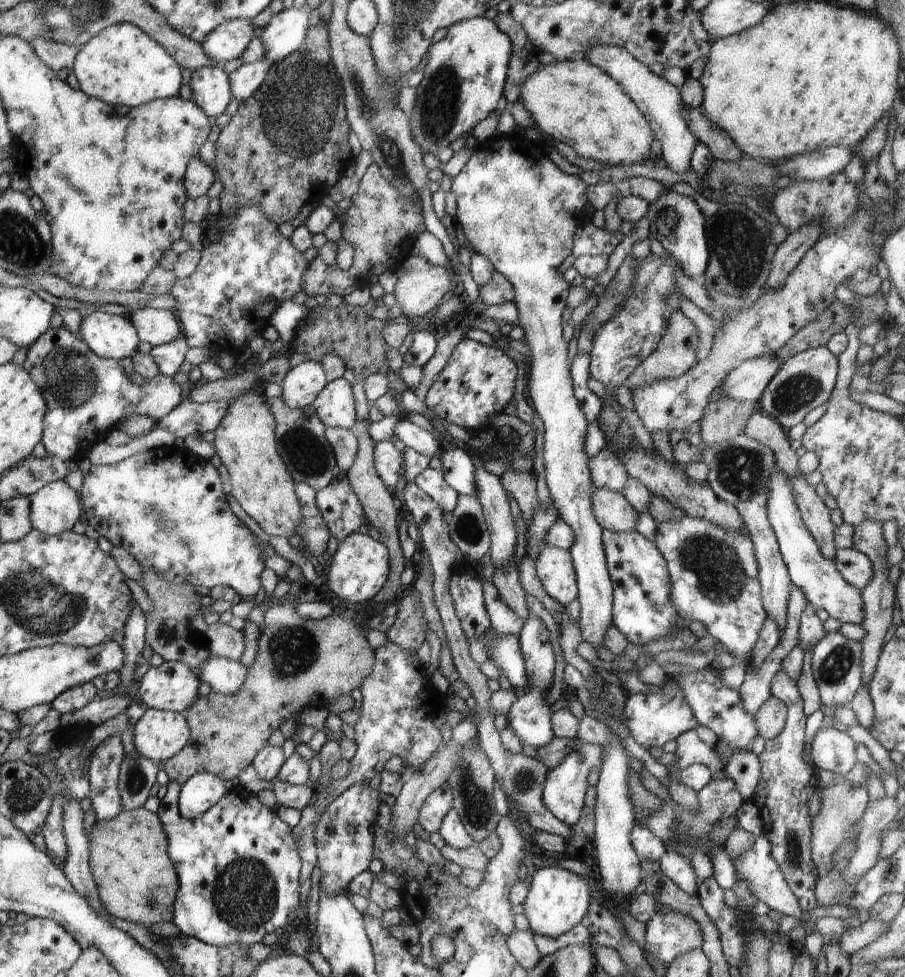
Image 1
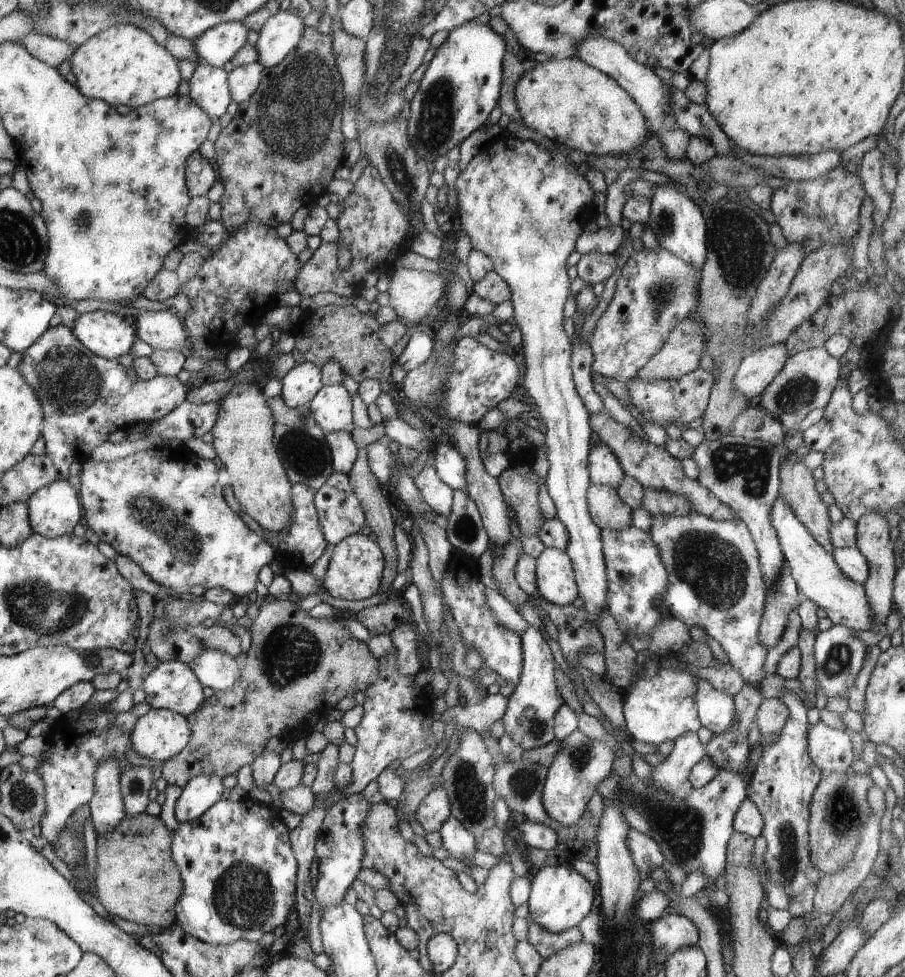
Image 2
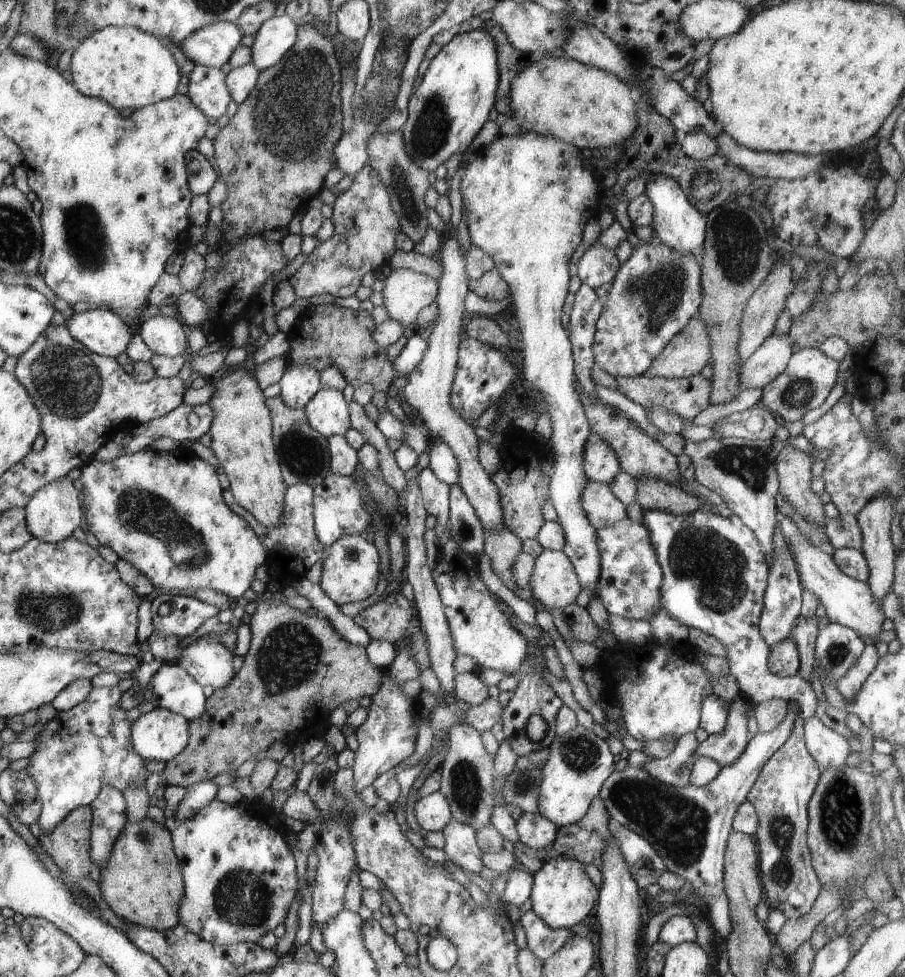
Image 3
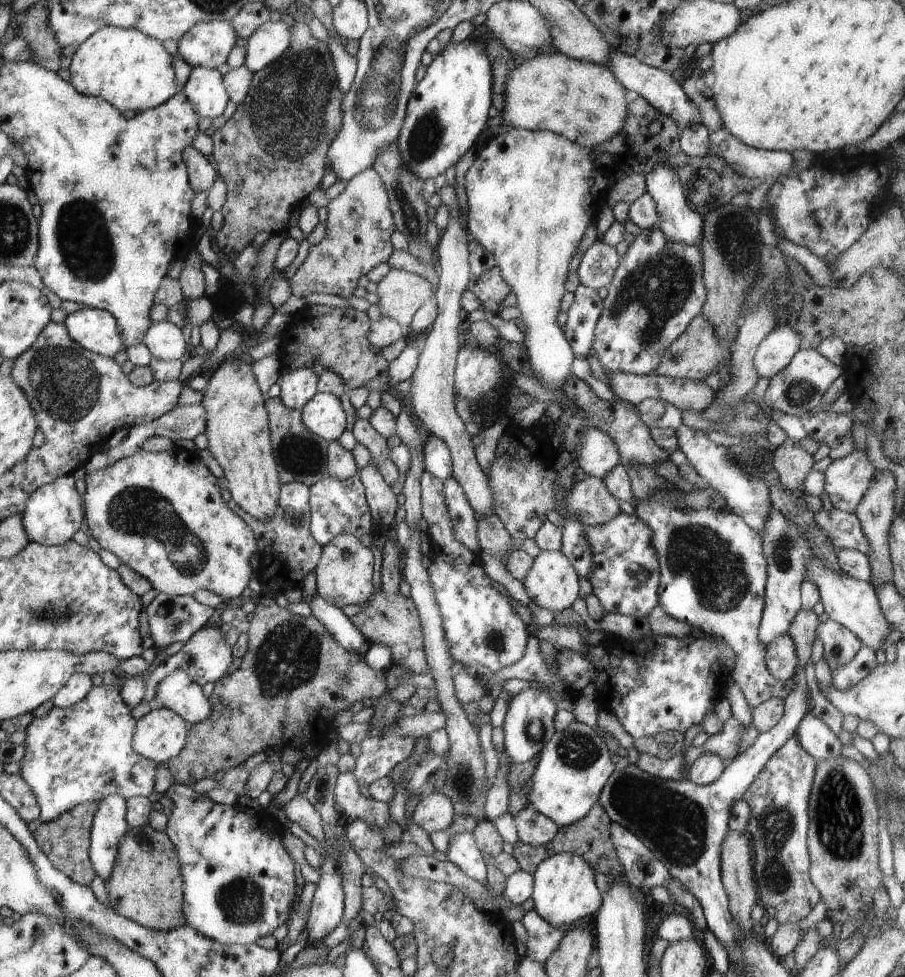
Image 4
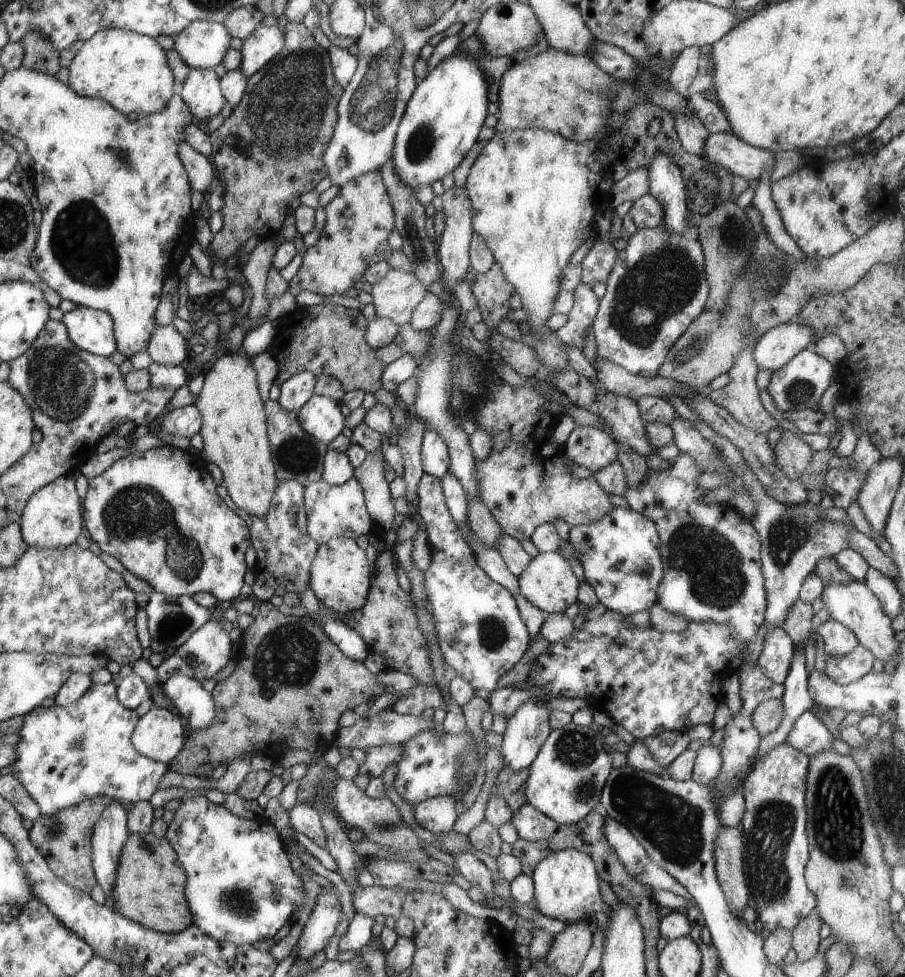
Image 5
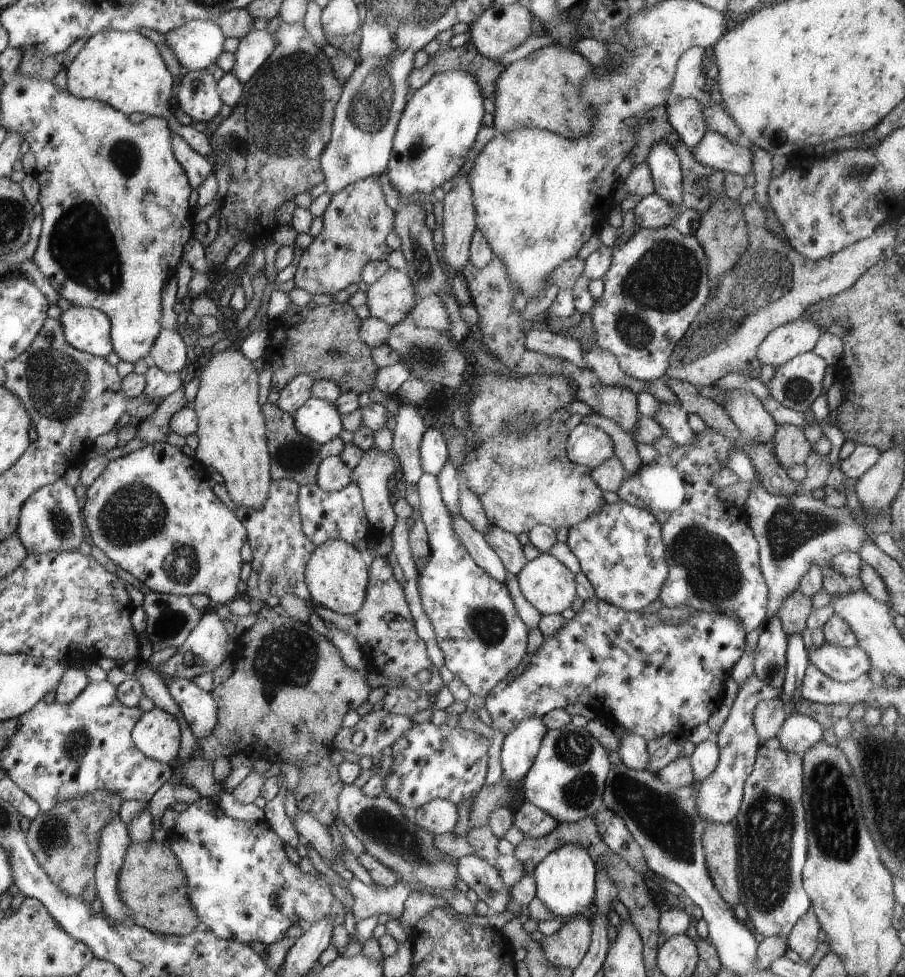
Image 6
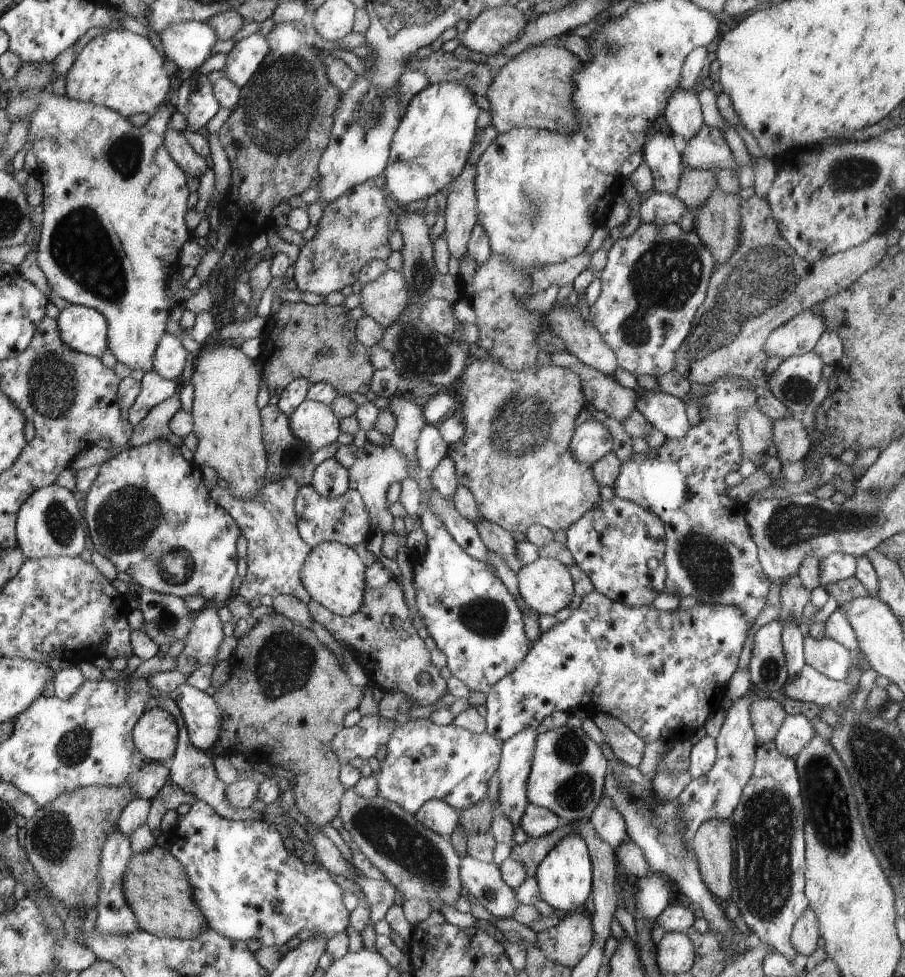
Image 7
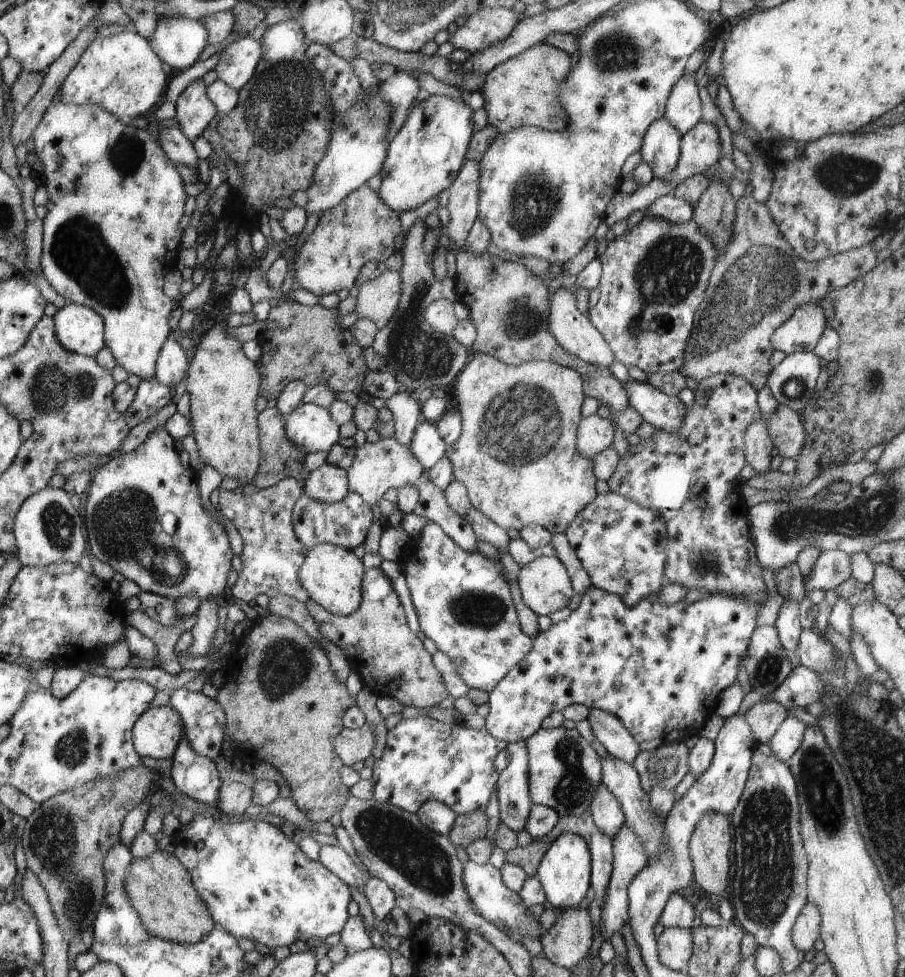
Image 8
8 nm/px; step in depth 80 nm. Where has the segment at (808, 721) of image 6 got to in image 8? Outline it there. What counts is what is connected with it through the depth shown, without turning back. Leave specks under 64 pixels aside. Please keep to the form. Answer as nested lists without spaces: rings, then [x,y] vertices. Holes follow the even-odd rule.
[[[787,717],[782,722],[780,729],[769,743],[778,760],[787,762],[796,753],[796,750],[802,746],[806,728],[808,726],[797,718]]]

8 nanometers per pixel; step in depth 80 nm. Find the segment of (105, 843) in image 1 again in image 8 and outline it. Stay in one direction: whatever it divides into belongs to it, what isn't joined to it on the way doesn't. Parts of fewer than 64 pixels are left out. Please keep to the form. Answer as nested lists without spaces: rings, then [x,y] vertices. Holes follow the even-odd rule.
[[[157,849],[149,858],[133,858],[125,882],[129,900],[151,936],[181,944],[197,944],[213,932],[216,922],[197,892],[192,874],[172,853]]]

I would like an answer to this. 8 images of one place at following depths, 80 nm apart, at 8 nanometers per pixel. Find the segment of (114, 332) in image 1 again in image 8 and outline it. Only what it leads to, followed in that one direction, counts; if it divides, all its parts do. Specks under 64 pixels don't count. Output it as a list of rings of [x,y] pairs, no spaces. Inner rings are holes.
[[[68,302],[53,318],[57,340],[69,352],[95,358],[106,347],[105,320],[93,309]]]

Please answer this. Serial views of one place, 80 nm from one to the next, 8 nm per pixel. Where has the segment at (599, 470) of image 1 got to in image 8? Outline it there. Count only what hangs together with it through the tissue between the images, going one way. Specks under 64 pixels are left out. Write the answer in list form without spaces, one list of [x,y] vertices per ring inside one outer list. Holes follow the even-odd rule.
[[[596,414],[581,418],[578,429],[576,444],[578,452],[584,458],[594,460],[598,454],[608,450],[614,441],[614,424],[611,418],[604,419]]]

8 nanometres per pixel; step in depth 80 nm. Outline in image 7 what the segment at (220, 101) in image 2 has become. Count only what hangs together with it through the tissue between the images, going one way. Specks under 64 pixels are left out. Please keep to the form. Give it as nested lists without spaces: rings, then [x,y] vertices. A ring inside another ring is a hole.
[[[195,71],[178,88],[174,106],[186,118],[187,129],[192,132],[202,130],[220,110],[208,76]]]

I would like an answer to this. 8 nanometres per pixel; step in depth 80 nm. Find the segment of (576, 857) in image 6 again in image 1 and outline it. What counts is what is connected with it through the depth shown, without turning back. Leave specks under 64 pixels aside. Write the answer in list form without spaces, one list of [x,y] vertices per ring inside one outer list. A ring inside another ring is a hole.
[[[535,864],[527,881],[529,893],[523,902],[530,930],[556,938],[574,928],[586,916],[593,901],[590,886],[580,875],[552,865]]]

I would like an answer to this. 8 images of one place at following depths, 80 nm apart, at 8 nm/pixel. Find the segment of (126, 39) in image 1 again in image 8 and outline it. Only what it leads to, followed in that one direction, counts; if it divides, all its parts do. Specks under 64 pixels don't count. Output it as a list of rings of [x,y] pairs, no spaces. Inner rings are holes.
[[[122,31],[106,38],[96,37],[82,53],[80,60],[64,79],[60,90],[62,101],[74,105],[96,104],[108,109],[120,120],[150,114],[159,106],[168,88],[162,60],[149,40],[132,31]]]

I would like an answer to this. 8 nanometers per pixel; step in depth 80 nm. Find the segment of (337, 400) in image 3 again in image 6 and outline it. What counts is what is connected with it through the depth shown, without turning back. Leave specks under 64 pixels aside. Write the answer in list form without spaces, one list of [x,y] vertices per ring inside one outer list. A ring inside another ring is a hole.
[[[311,397],[294,415],[302,436],[322,446],[339,436],[343,429],[341,412],[332,402]]]

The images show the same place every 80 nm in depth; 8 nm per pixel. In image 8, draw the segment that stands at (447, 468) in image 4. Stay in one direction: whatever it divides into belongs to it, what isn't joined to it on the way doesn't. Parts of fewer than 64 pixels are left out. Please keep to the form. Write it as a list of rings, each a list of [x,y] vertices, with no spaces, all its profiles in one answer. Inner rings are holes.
[[[422,420],[414,432],[409,450],[428,471],[438,460],[442,460],[446,456],[446,448],[446,442],[440,436],[436,424]]]

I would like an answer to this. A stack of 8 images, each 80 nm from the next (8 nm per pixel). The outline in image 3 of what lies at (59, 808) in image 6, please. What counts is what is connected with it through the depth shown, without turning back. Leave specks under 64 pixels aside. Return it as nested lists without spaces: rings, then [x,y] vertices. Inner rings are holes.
[[[90,805],[79,807],[66,816],[54,832],[43,832],[37,839],[57,868],[73,882],[86,878],[90,873],[92,821],[93,809]]]

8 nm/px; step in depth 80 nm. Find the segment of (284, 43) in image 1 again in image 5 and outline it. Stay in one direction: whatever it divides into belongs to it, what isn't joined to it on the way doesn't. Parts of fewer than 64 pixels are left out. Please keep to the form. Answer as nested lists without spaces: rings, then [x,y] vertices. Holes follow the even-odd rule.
[[[259,25],[242,46],[240,70],[244,77],[251,78],[260,68],[264,68],[285,46],[283,30],[280,26]]]

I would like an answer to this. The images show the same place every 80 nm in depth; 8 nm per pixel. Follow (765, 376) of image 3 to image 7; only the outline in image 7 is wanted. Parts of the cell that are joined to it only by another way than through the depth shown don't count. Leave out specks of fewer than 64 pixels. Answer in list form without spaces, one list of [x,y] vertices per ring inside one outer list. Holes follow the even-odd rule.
[[[811,309],[804,310],[768,336],[764,352],[768,358],[778,356],[783,360],[800,356],[813,351],[825,331],[824,320]]]

